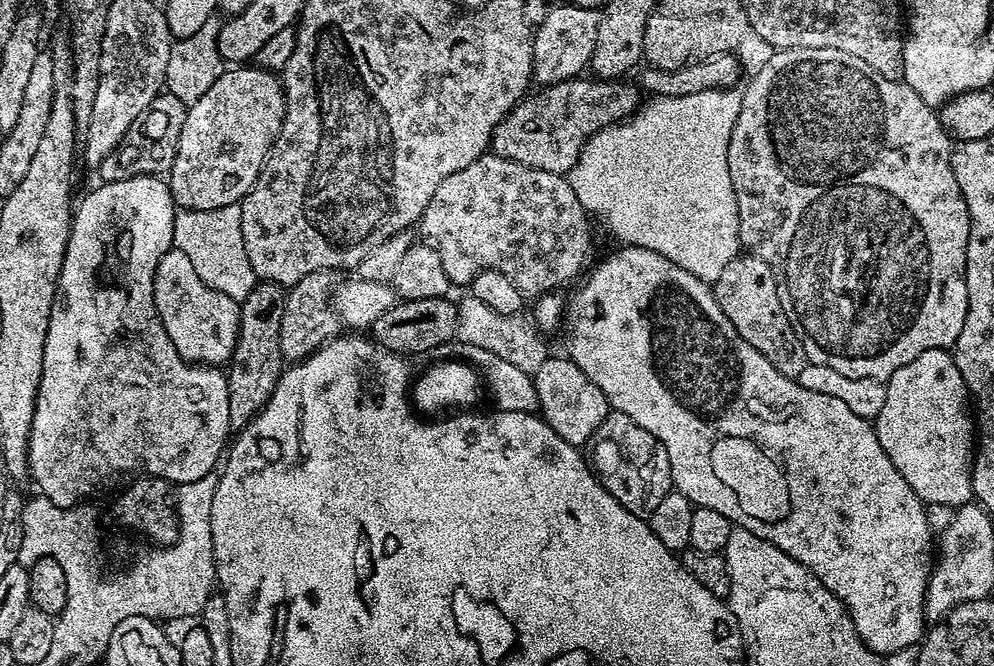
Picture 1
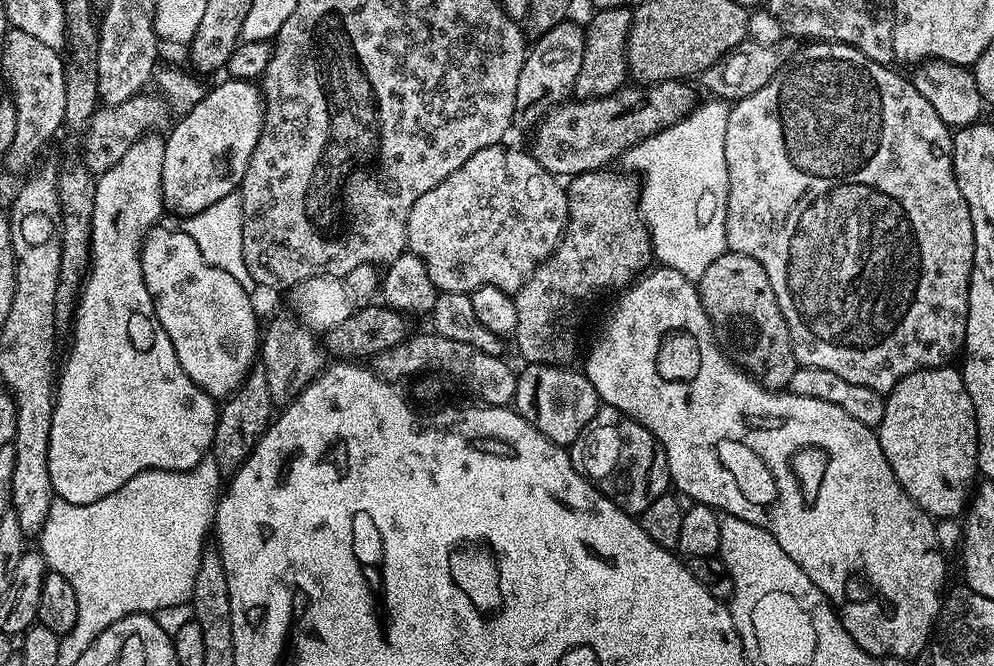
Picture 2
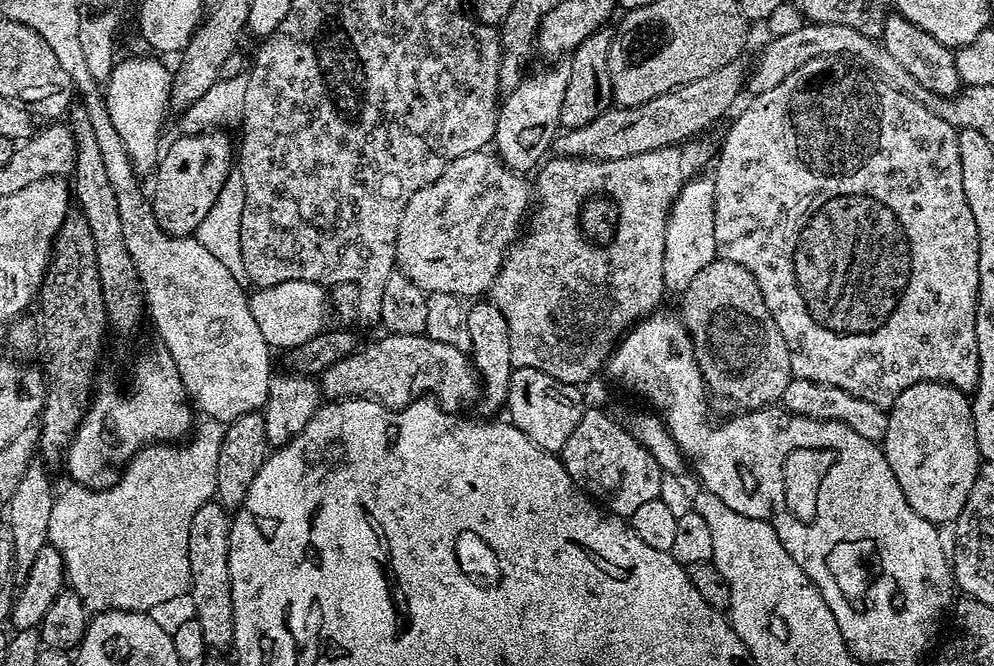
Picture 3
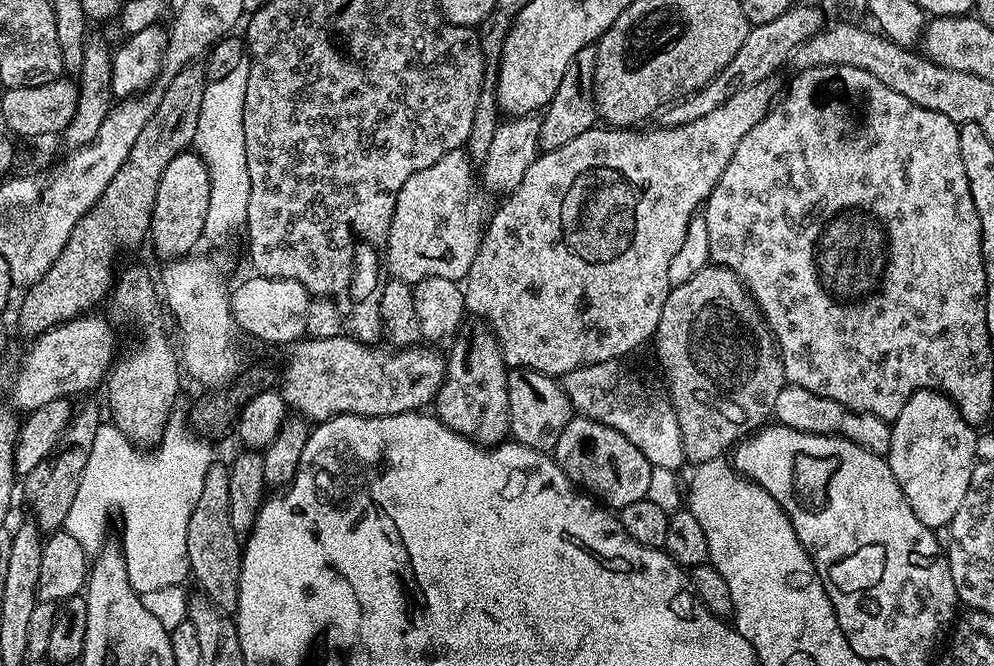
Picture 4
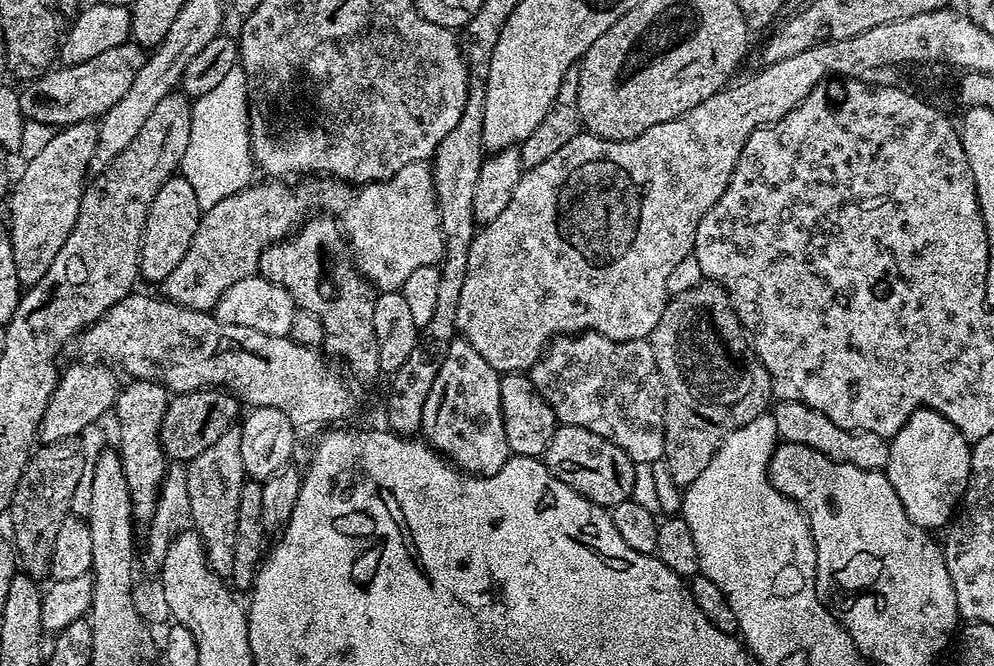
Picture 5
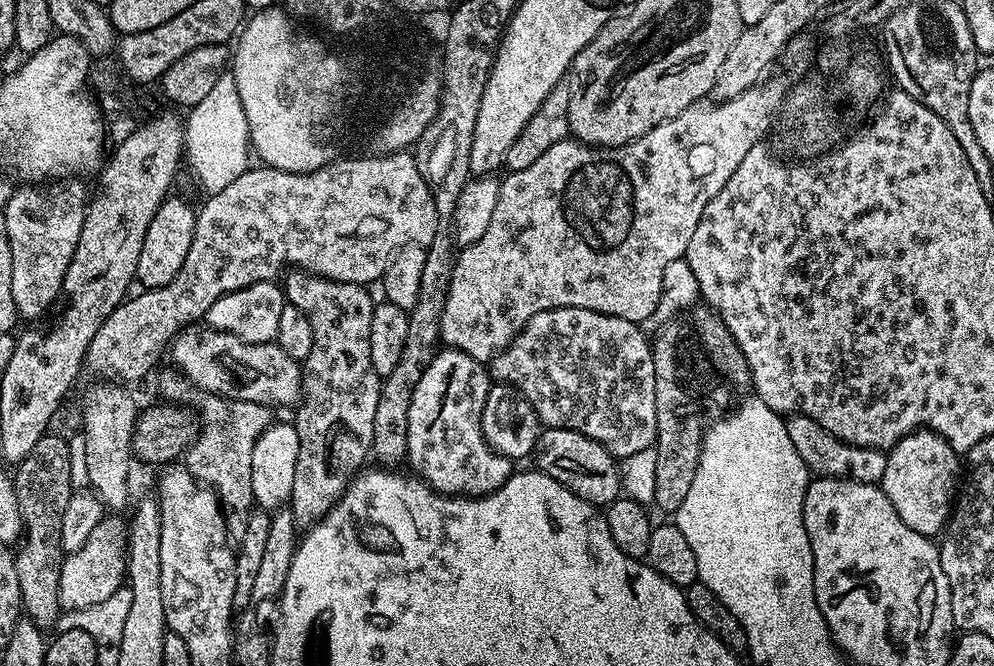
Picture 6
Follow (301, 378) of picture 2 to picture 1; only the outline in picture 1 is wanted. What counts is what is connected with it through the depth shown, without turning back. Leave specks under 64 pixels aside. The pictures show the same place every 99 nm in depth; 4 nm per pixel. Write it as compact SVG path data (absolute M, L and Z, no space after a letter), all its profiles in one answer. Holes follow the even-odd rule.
M328 270L311 272L285 291L282 320L278 326L280 354L285 361L299 362L304 360L311 352L316 352L317 349L323 346L326 341L333 340L336 336L341 335L342 325L340 319L336 317L335 311L330 307L330 297L334 291L334 279L332 280L332 276L333 273Z

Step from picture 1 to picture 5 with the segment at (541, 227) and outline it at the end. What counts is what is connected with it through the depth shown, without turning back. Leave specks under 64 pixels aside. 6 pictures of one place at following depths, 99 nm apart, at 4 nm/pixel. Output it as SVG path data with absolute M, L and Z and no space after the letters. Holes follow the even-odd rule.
M425 161L402 166L389 180L356 187L335 178L304 178L299 182L272 178L264 183L268 184L252 182L202 212L186 258L178 262L174 274L162 281L163 299L190 310L212 312L220 296L234 282L257 275L265 248L288 239L317 210L342 221L356 269L380 292L403 289L406 278L418 266L439 265L444 259L440 206L436 201L432 169Z

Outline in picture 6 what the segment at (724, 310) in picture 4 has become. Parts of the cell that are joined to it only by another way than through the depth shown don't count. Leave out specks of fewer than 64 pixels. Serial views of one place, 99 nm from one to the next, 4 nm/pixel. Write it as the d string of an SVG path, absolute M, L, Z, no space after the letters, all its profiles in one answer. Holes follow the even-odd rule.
M697 302L690 308L677 312L671 320L663 325L656 340L651 341L654 358L654 374L656 375L656 443L654 453L654 486L650 491L651 499L662 511L675 514L682 506L690 482L694 482L694 470L700 461L700 447L704 441L704 433L713 420L719 420L737 403L736 391L749 383L750 377L746 358L742 350L738 350L738 342L726 330L726 322L714 309L703 302Z

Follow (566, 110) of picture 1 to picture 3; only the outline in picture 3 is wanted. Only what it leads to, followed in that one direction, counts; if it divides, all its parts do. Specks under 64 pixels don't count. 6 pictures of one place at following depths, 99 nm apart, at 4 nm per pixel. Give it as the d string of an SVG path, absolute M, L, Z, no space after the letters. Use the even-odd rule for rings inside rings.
M743 63L727 64L706 78L686 82L650 102L638 106L609 106L594 122L586 126L561 131L554 141L554 148L561 156L578 156L593 160L613 160L634 154L665 148L671 144L682 144L704 134L715 120L728 112L728 107L739 98L746 84L746 68Z

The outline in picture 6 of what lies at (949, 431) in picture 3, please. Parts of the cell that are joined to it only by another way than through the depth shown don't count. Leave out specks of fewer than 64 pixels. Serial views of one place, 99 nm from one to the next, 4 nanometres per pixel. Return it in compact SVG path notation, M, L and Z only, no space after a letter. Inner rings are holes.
M917 430L900 439L888 452L886 474L882 474L879 487L883 488L886 498L890 498L890 506L898 510L898 518L902 518L910 530L936 538L945 531L954 511L961 476L962 460L958 453L936 432Z

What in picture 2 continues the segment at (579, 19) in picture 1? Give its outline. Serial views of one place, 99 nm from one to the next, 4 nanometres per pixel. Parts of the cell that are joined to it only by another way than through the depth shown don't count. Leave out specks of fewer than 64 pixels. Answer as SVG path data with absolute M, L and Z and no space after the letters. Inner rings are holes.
M572 23L556 24L549 32L539 33L535 37L536 45L527 49L522 62L522 74L518 74L516 106L528 116L534 115L536 108L543 104L545 109L551 110L557 104L565 103L576 91L578 70L582 70L584 28Z

